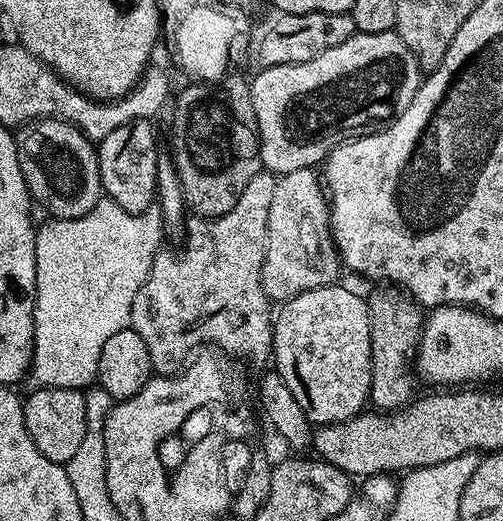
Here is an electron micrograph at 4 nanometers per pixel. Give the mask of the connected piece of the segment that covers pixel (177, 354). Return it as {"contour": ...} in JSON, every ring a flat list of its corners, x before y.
{"contour":[[256,174,254,180,246,184,246,192,242,192,238,204,234,204,226,216,189,217,182,226,184,247,181,250,157,250,150,276,146,276,146,284,138,288,138,296,134,296,134,304,130,308,130,329,142,336,146,352,150,352,150,364,157,375,171,376,177,373,189,355,200,348,195,346,203,342,213,342,216,345,213,347,232,356,237,356,244,349,248,349,256,358,263,354,271,355,274,310,262,288,262,264,266,260,270,203,274,201,276,179,275,174]]}

